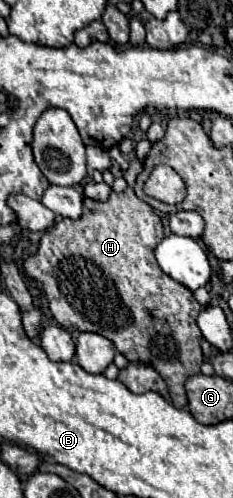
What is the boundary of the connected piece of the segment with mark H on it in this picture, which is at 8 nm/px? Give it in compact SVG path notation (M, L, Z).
M138 159L130 163L124 173L128 187L122 193L112 193L108 201L84 199L84 213L80 219L56 221L54 227L44 233L38 253L24 261L24 271L44 289L48 307L64 329L78 329L82 333L90 331L110 339L116 345L116 351L130 363L150 365L160 373L176 407L188 407L184 383L188 377L200 373L204 361L200 351L202 333L196 325L196 317L204 305L200 305L184 285L170 279L156 263L154 247L162 241L164 227L154 209L134 195L134 183L142 167L144 163Z

